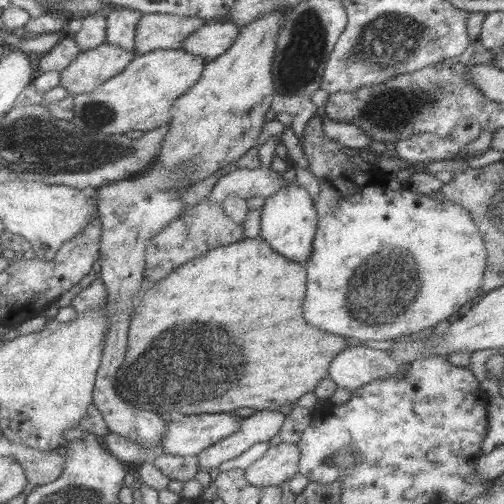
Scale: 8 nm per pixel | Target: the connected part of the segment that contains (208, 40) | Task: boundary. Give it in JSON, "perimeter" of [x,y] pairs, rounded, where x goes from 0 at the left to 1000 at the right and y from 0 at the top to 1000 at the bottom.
{"perimeter":[[[444,38],[415,48],[409,44],[393,60],[375,67],[359,85],[359,101],[403,113],[419,121],[446,105],[458,85],[470,75],[476,56]]]}

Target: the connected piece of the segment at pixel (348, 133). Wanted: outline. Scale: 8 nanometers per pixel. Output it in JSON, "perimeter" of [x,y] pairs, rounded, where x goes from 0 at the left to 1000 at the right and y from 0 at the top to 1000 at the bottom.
{"perimeter":[[[641,230],[637,258],[653,278],[665,278],[665,282],[706,302],[730,304],[730,286],[738,278],[712,250],[685,242],[663,242]]]}

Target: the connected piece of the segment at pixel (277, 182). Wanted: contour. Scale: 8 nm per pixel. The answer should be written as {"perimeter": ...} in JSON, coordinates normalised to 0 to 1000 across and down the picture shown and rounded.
{"perimeter":[[[538,331],[470,333],[438,347],[409,393],[431,405],[440,405],[456,385],[482,395],[500,389],[530,393],[569,363],[573,361],[558,355],[558,343]]]}

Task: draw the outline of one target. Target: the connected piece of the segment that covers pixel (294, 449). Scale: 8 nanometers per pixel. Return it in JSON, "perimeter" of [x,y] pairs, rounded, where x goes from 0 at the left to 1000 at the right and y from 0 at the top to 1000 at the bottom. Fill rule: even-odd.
{"perimeter":[[[585,879],[534,883],[524,901],[484,933],[486,952],[508,968],[556,966],[591,938],[593,907],[595,893]]]}

